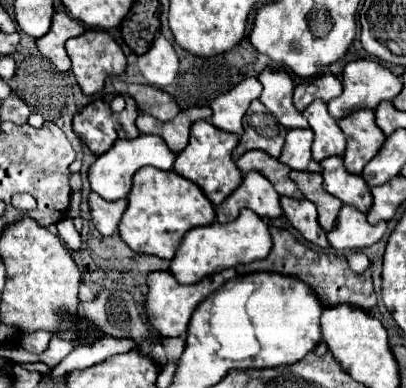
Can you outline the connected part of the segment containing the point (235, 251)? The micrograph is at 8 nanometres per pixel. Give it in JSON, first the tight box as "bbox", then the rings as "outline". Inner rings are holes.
{"bbox":[169,209,271,285],"outline":[[[243,209],[239,213],[239,217],[231,223],[223,225],[223,223],[215,221],[211,225],[191,229],[183,237],[175,259],[171,261],[169,271],[173,271],[173,277],[179,283],[193,285],[223,269],[231,269],[231,267],[237,267],[243,263],[265,259],[269,255],[269,251],[271,251],[271,233],[269,233],[267,223],[257,213]]]}

